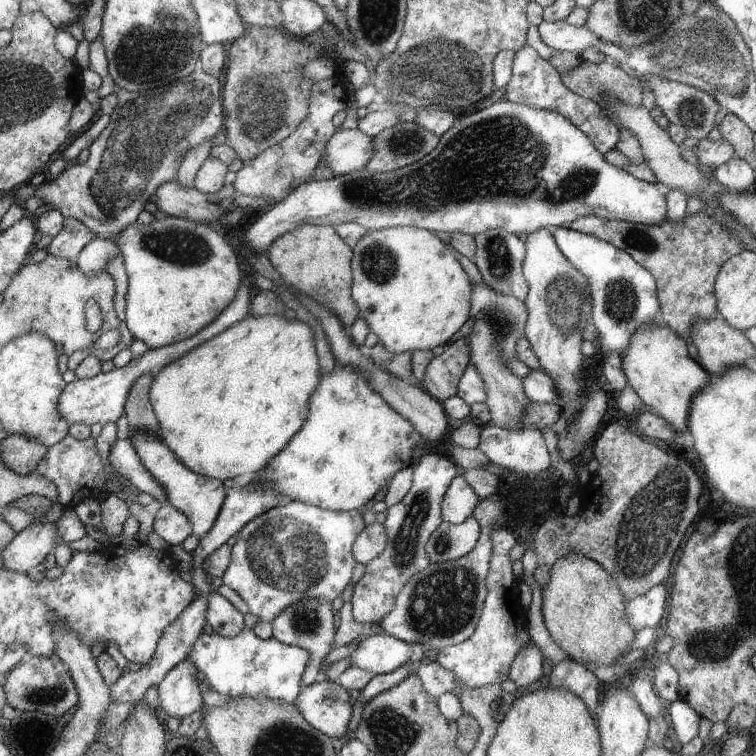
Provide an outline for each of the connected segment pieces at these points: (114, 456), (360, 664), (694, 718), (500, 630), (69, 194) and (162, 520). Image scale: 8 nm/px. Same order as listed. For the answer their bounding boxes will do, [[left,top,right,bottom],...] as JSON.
[[107,440,165,502],[349,632,409,674],[669,700,703,748],[435,528,531,688],[35,72,225,240],[153,504,193,546]]

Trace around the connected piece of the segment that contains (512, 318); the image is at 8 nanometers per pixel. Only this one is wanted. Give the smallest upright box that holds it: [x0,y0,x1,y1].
[467,282,529,430]

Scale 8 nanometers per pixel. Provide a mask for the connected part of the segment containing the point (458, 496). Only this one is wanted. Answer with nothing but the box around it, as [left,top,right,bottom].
[441,474,479,524]

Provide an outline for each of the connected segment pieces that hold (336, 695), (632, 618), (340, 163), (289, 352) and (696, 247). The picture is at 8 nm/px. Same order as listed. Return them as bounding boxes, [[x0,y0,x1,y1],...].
[[297,680,351,738],[625,584,669,632],[325,130,373,176],[149,314,321,484],[569,210,743,342]]

